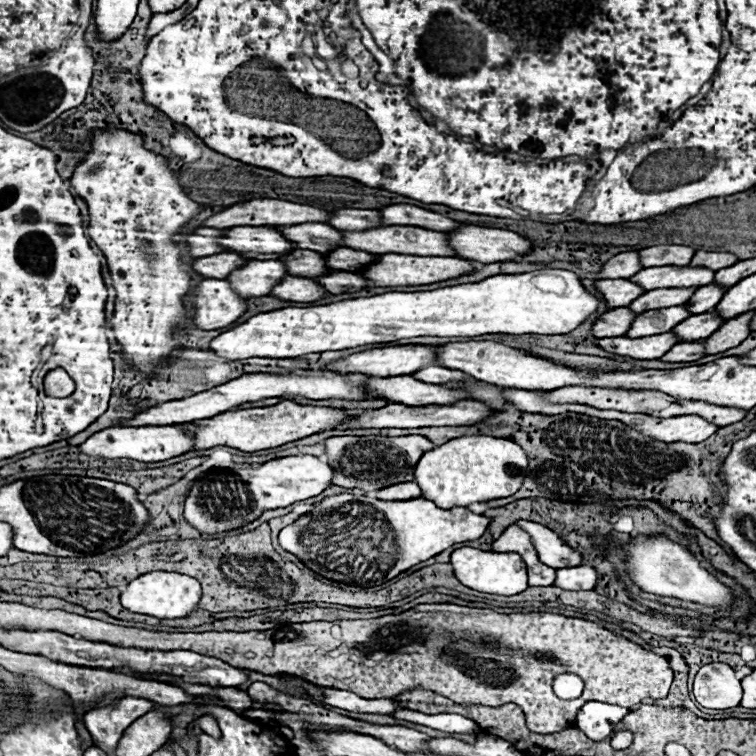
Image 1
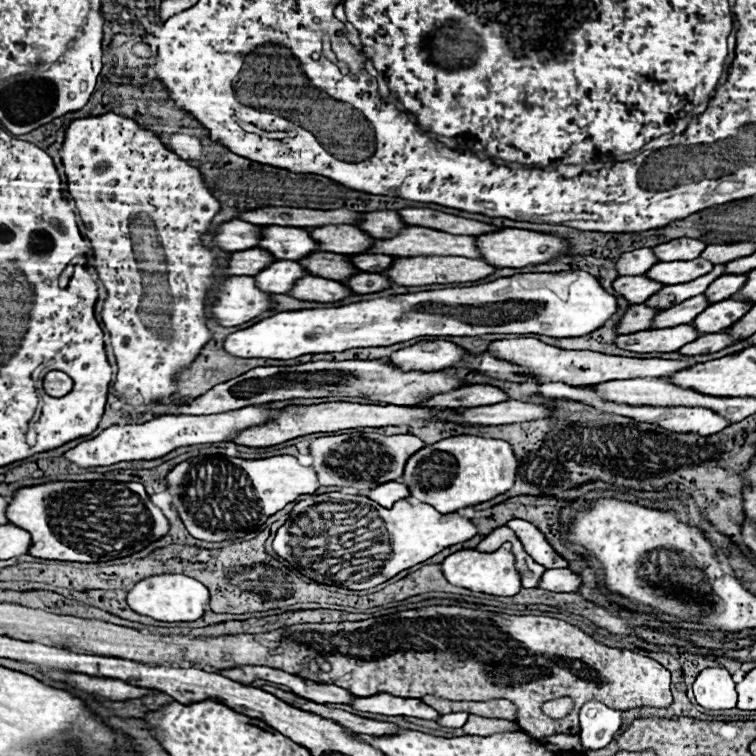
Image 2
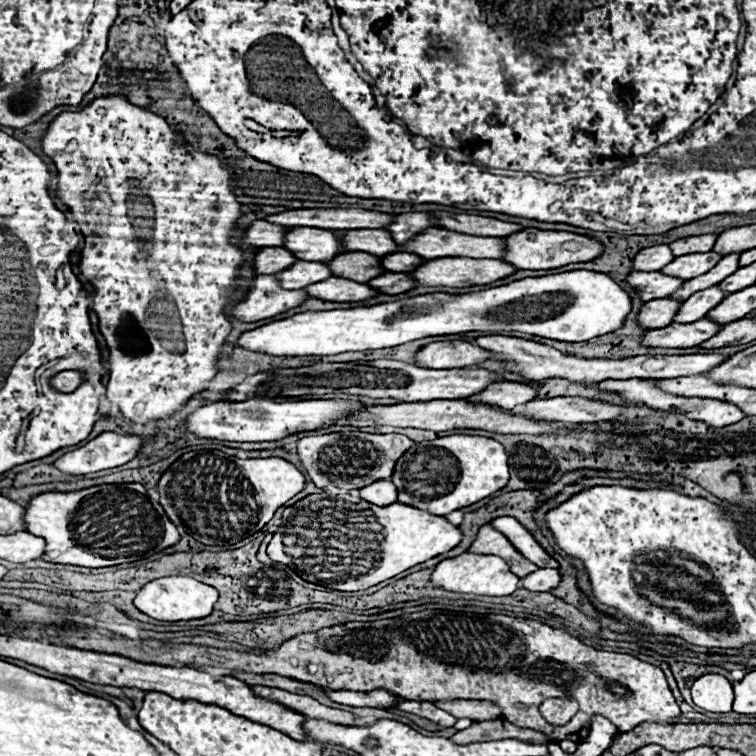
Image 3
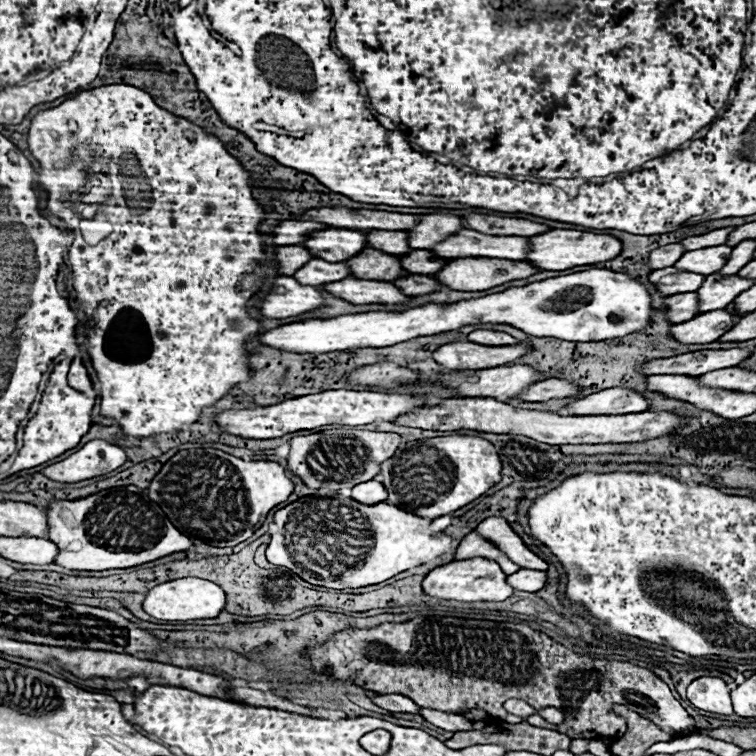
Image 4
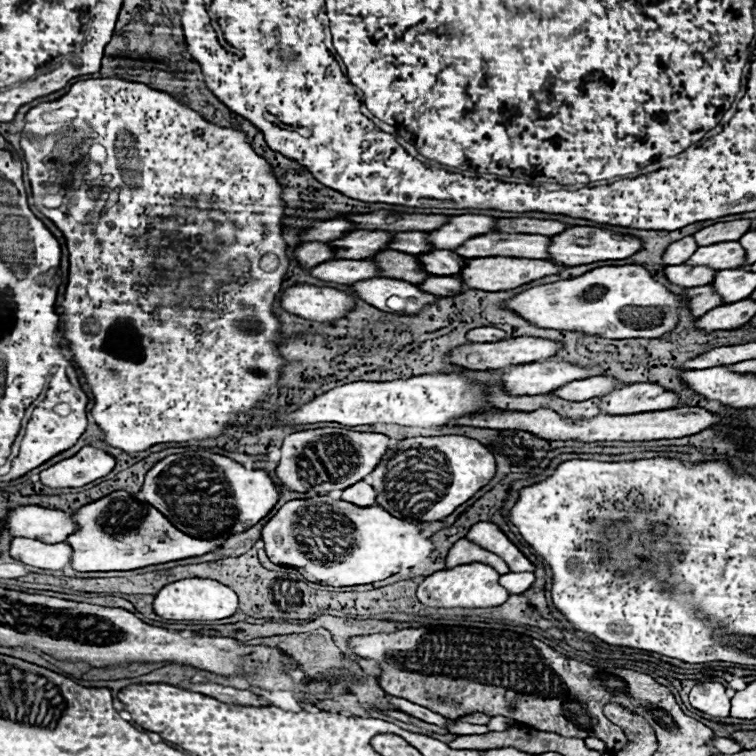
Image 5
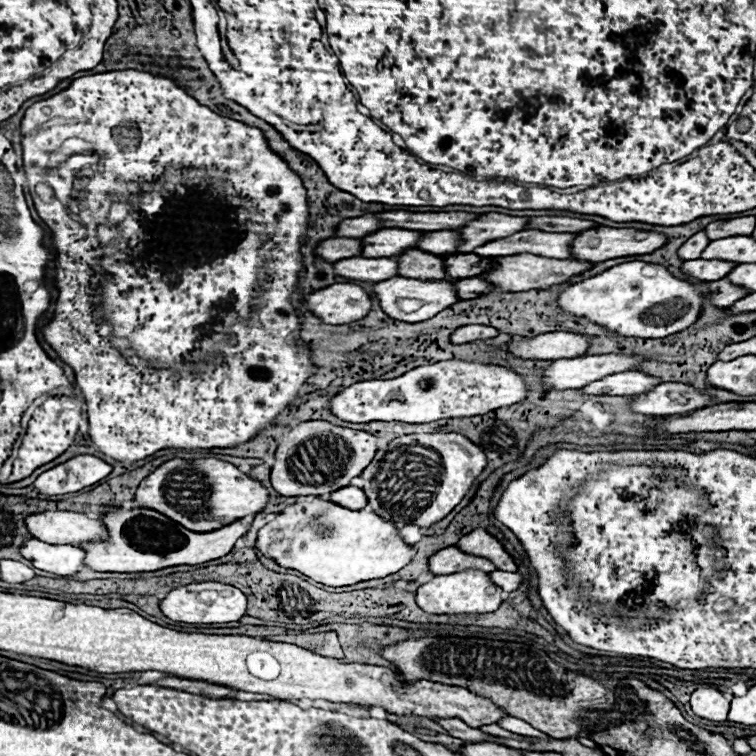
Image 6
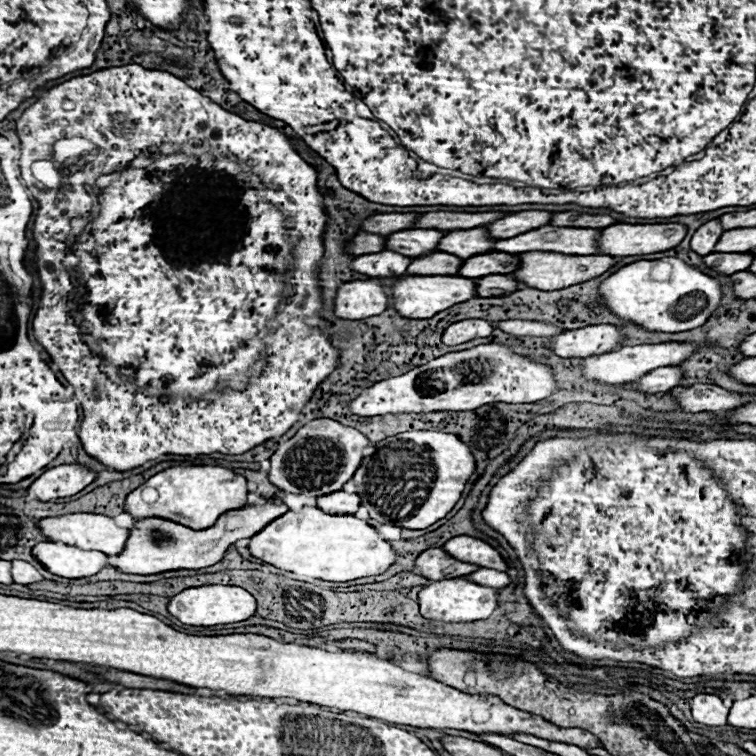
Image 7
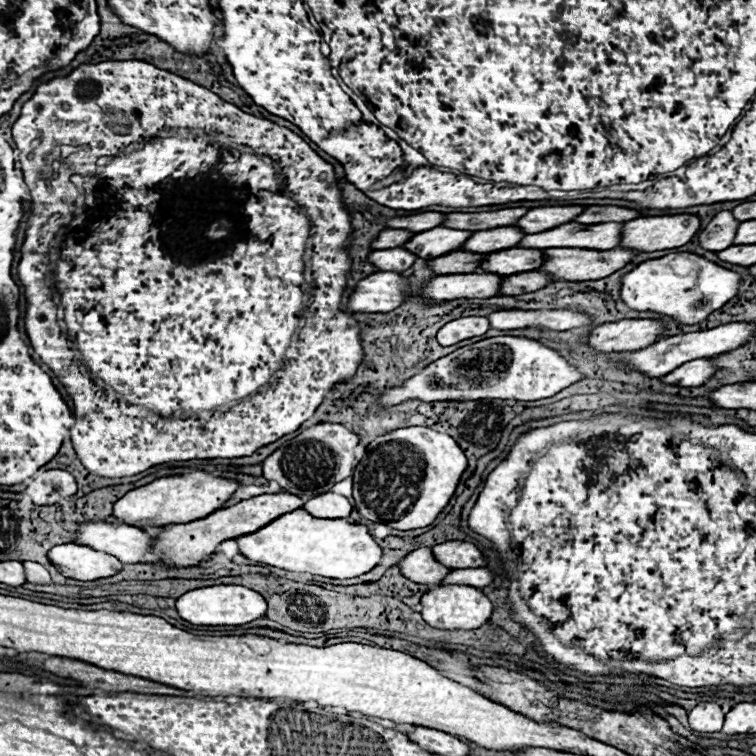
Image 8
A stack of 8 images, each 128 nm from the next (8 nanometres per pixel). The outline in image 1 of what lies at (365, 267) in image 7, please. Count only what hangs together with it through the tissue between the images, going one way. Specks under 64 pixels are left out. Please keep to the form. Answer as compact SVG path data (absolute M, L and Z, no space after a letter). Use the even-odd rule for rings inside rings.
M250 260L244 268L232 272L228 280L234 284L232 288L246 298L256 296L268 296L270 288L282 280L282 276L288 276L288 270L284 262L280 260Z

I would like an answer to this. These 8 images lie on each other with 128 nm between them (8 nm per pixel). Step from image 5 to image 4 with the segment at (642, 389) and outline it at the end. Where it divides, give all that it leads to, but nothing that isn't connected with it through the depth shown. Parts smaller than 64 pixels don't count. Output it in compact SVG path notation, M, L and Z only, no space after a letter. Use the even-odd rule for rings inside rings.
M608 388L572 402L566 408L566 414L636 414L646 410L650 410L650 402L642 392L632 388Z

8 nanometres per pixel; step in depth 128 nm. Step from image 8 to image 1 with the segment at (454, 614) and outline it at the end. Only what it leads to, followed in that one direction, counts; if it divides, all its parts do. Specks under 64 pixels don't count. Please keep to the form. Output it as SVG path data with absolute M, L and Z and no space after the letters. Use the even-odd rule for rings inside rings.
M458 548L450 556L450 564L454 568L454 576L464 586L474 588L478 592L514 596L528 588L526 564L522 562L520 554L516 554L516 552L486 552L486 550L476 550L476 548Z

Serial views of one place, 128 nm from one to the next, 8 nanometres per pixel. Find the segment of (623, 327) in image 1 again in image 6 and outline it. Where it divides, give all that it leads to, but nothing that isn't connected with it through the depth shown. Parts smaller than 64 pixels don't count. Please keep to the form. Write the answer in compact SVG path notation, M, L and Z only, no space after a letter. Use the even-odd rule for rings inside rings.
M722 278L718 282L710 282L708 284L708 292L710 292L712 304L720 306L720 308L728 308L730 304L734 304L734 302L738 302L744 296L750 294L750 292L746 292L746 288L736 286L730 280L726 280L726 278Z

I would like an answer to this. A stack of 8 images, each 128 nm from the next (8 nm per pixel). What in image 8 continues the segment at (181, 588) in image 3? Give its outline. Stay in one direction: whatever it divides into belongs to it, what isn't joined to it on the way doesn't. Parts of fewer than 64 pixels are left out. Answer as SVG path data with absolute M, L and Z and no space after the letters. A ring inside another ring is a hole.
M222 584L222 586L208 586L208 588L198 588L182 594L176 600L176 610L178 614L196 624L196 626L242 626L248 622L254 622L258 618L264 618L268 606L262 594L256 590L250 590L246 586L238 584Z

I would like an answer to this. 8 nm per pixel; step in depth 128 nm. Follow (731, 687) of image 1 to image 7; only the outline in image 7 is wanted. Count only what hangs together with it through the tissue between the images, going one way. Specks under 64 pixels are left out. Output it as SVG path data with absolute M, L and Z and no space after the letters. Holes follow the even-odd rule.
M698 694L690 702L692 706L692 718L698 724L704 726L726 726L728 708L722 704L722 700L714 694Z

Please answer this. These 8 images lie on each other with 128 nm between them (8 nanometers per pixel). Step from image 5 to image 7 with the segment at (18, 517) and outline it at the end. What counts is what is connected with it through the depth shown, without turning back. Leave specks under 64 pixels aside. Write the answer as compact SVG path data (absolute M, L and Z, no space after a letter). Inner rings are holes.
M102 514L52 516L40 520L40 528L50 540L86 550L100 550L108 556L118 556L130 536L128 528L116 526L114 518Z

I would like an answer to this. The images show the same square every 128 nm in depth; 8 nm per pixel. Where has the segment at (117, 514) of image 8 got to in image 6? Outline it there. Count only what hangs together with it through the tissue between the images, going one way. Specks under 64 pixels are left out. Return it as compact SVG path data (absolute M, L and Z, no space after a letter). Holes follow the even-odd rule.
M174 458L158 466L150 476L140 482L134 500L140 508L156 510L192 532L212 532L238 518L254 516L256 512L264 510L268 502L268 492L258 480L252 480L230 462L216 458Z

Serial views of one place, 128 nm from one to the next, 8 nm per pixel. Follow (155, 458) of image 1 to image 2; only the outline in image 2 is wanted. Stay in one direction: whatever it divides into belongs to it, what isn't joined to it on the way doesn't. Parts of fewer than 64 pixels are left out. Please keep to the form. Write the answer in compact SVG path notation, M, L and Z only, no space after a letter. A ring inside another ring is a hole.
M246 406L230 412L220 414L182 414L182 416L162 416L154 418L144 424L126 424L126 426L110 426L102 430L96 438L86 440L78 444L76 448L68 450L64 458L68 462L74 462L78 468L92 468L92 466L112 466L118 462L130 462L130 460L154 460L170 450L176 450L180 446L190 444L214 444L214 442L232 442L240 436L246 428L268 424L274 418L276 410L264 408L264 406Z

